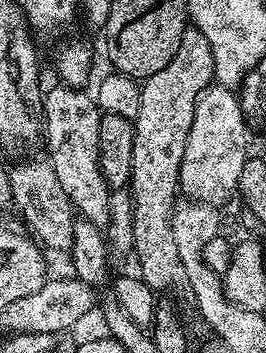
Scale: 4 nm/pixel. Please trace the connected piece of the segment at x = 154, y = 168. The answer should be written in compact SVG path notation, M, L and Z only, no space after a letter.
M190 25L180 41L180 49L176 49L176 57L172 57L160 73L152 73L152 77L141 84L139 113L132 120L134 144L128 191L134 200L132 255L138 258L136 271L154 293L181 284L186 278L180 252L172 237L170 219L176 206L174 194L177 196L180 191L184 149L191 143L190 130L196 113L196 101L214 82L214 62L208 37L204 37L196 26Z

